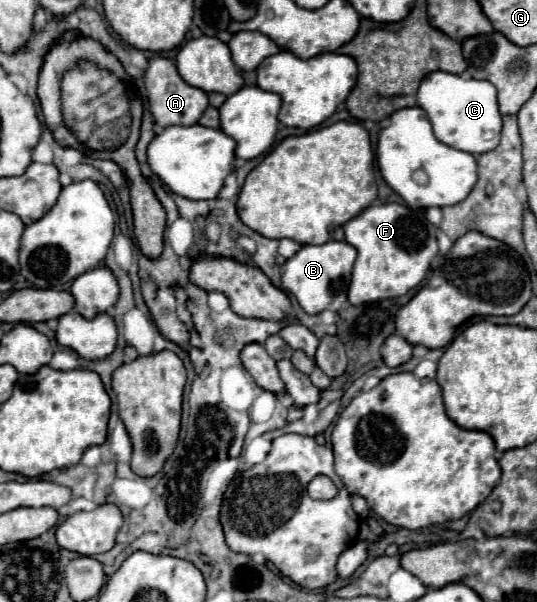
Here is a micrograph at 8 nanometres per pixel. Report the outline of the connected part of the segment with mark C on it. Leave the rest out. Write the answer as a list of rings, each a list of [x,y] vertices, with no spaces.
[[[431,72],[423,78],[417,94],[417,106],[423,108],[433,124],[435,136],[457,150],[469,154],[485,154],[499,144],[501,112],[497,104],[497,90],[489,80],[461,78],[451,72]]]

